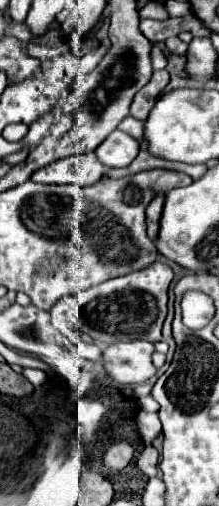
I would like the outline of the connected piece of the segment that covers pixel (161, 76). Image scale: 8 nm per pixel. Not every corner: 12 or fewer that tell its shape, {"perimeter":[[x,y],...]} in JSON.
{"perimeter":[[166,70],[154,72],[136,92],[130,106],[134,118],[144,120],[168,84]]}

